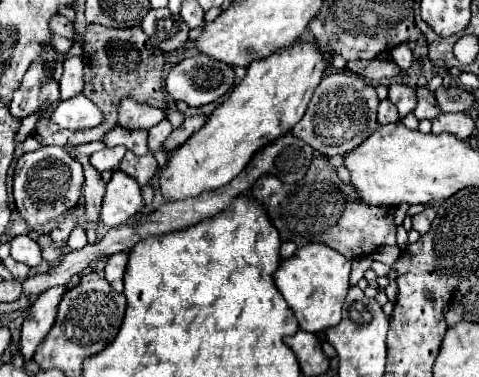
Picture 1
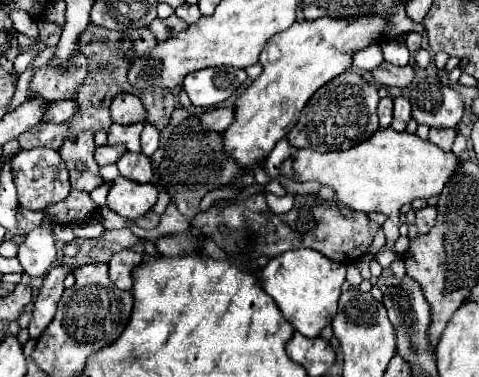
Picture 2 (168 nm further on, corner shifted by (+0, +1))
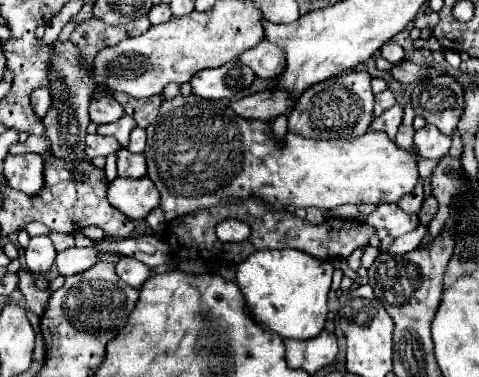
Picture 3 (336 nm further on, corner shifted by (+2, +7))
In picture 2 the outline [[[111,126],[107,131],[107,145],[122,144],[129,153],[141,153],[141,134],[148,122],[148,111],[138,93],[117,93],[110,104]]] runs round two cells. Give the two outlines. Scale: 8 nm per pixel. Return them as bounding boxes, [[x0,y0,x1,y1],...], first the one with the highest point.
[[110,93,148,125],[107,123,144,153]]

